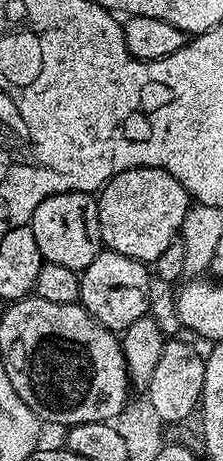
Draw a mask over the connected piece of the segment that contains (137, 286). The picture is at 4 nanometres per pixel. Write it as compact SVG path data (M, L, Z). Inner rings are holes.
M104 249L80 273L80 300L78 304L90 316L98 319L102 327L113 331L122 331L130 327L130 323L142 319L149 312L153 300L152 281L147 264L138 259L130 259L130 255L118 255L113 249Z

